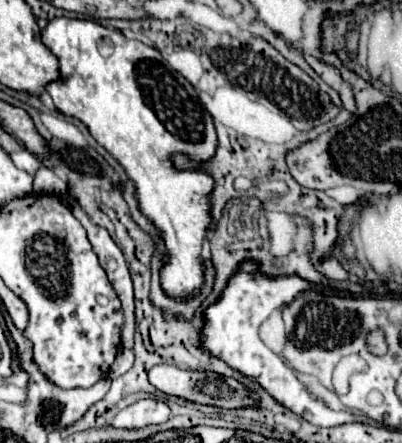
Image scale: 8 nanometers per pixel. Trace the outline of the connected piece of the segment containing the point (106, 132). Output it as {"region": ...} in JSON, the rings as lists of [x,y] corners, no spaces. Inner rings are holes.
{"region":[[[54,18],[48,20],[46,28],[40,30],[42,44],[58,58],[60,76],[58,80],[46,84],[46,92],[50,94],[54,106],[72,118],[80,118],[96,142],[104,146],[128,172],[128,176],[136,184],[136,196],[140,200],[140,210],[164,232],[168,262],[162,268],[162,288],[170,296],[194,296],[202,284],[204,268],[202,268],[202,244],[206,240],[206,226],[210,224],[210,192],[214,180],[202,170],[186,170],[178,172],[172,168],[170,156],[176,152],[184,152],[194,160],[206,160],[216,150],[216,132],[212,118],[204,104],[200,102],[194,86],[180,76],[162,54],[146,46],[138,40],[130,40],[114,28],[104,28],[94,20],[80,18]]]}

